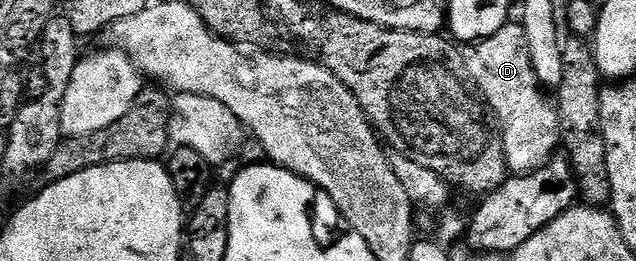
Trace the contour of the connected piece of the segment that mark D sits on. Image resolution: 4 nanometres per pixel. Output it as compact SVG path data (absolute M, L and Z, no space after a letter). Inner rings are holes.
M519 23L504 25L495 31L495 35L476 42L470 49L473 50L466 52L463 57L465 67L468 76L473 76L472 84L481 88L480 96L495 121L497 116L496 124L505 148L509 173L520 175L535 172L558 152L557 140L562 140L563 132L558 106L544 97L543 87L531 67L531 55L523 27Z

